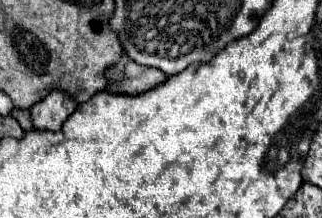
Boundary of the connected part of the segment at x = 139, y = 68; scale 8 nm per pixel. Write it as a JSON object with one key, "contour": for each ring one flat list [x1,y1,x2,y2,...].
{"contour":[[123,57,127,61,123,61,125,65,125,85,111,85,107,91,113,93,145,93,161,83,165,83,169,79,169,75,165,75,161,69,155,67,145,67,145,65,137,65,135,61,131,61,129,57]]}

